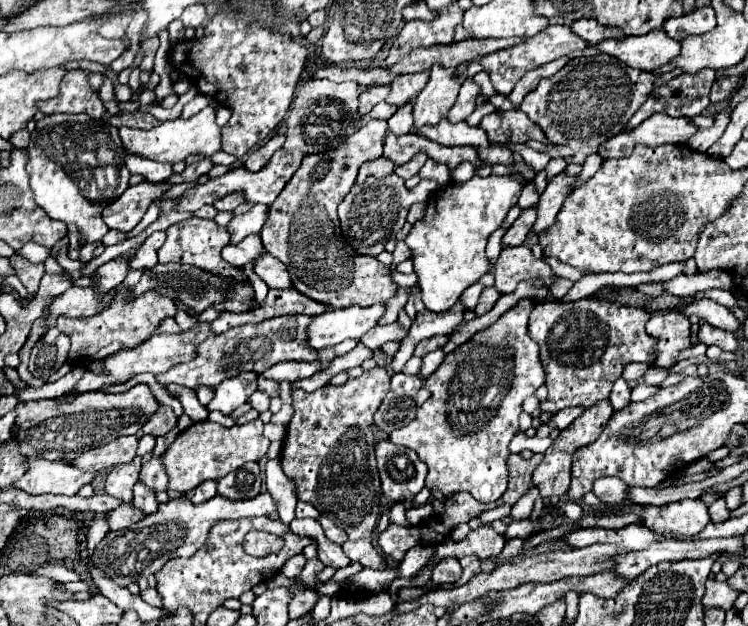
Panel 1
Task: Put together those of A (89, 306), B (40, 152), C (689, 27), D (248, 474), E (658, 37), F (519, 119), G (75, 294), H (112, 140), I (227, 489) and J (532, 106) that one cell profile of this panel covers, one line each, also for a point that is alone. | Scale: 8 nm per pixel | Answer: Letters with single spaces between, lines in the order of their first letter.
A G
B H
C
D I
E
F
J

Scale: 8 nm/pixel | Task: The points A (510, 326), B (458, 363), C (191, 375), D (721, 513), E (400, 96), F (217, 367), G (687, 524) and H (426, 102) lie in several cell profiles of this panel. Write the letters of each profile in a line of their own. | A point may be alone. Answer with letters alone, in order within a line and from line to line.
A B
C F
D
E
G
H

